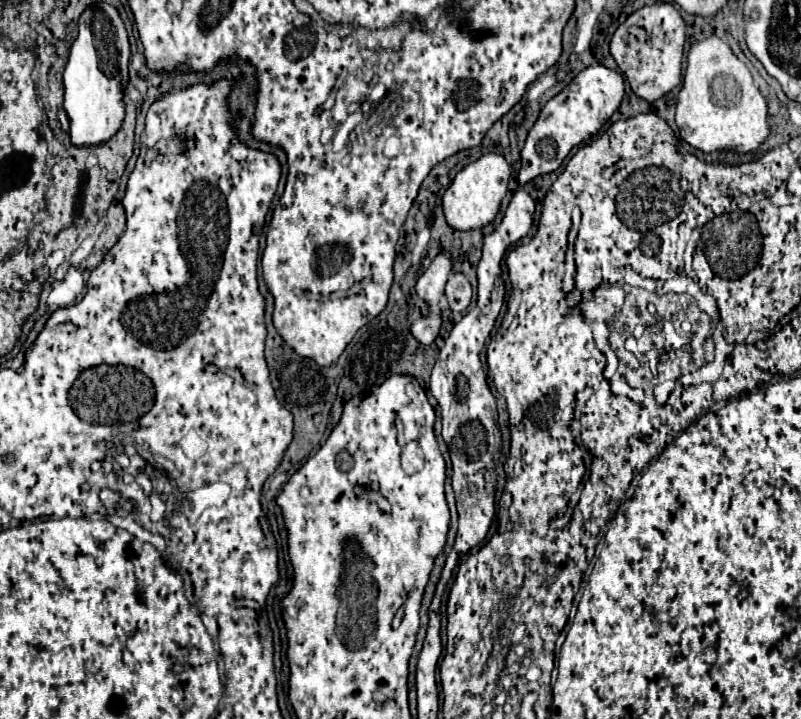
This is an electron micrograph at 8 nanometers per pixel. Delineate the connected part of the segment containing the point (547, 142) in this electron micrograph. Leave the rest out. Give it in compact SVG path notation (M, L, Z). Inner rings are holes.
M594 63L580 71L564 91L560 91L542 107L538 121L530 129L522 149L522 169L518 175L520 185L530 181L530 177L556 171L574 147L594 137L600 127L618 111L622 97L624 79L618 71L612 71L600 63Z

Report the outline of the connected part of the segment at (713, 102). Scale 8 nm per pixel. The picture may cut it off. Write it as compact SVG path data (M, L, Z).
M710 37L690 45L684 85L676 103L676 123L680 137L704 153L756 153L770 137L768 103L754 85L750 69L732 53L726 41Z

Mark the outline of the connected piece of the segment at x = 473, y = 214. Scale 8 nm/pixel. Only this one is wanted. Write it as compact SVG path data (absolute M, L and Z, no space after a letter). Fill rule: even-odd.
M488 153L482 155L478 161L466 165L454 177L454 181L450 183L450 187L442 197L442 207L448 225L458 231L472 231L490 225L500 211L500 201L508 191L508 181L510 181L510 167L502 155Z

